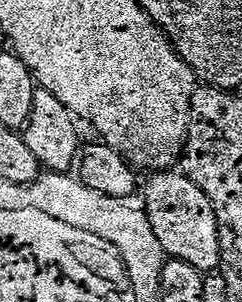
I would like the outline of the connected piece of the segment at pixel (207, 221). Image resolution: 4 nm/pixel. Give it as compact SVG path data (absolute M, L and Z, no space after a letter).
M191 181L188 185L170 185L168 197L160 199L160 209L148 211L149 223L154 235L158 235L165 254L177 261L190 263L207 275L220 269L219 227L214 207L208 196Z

